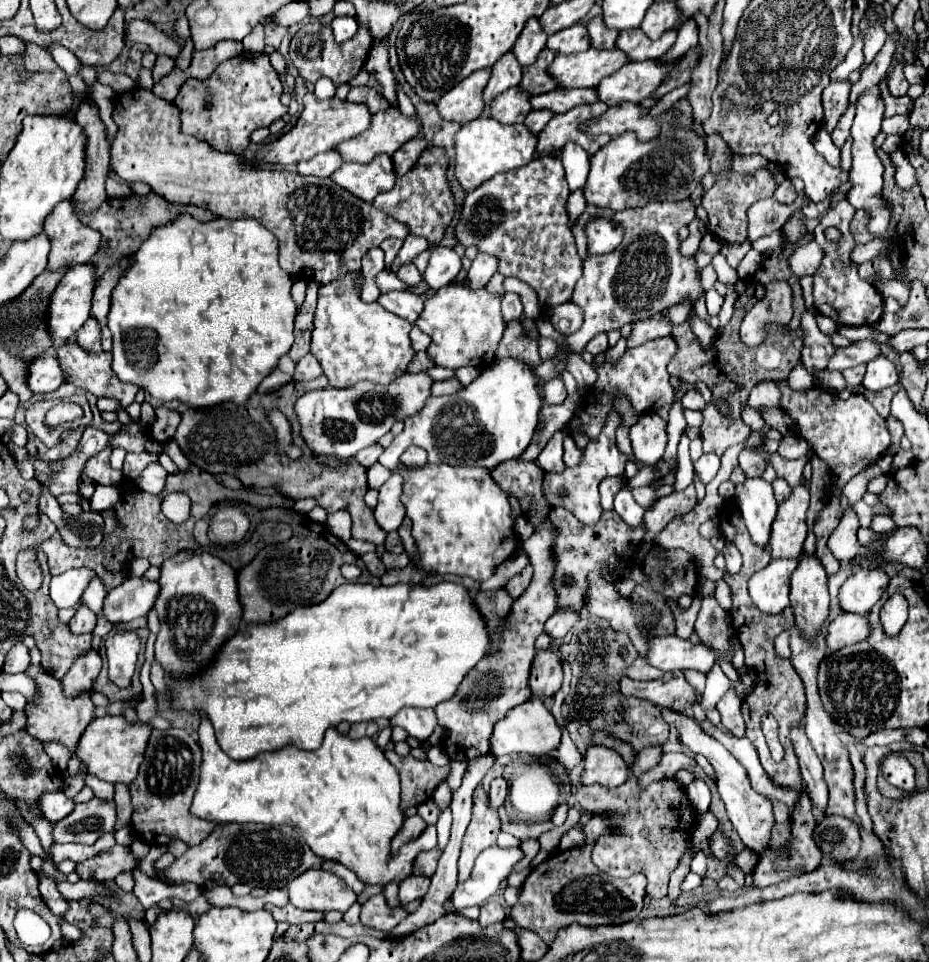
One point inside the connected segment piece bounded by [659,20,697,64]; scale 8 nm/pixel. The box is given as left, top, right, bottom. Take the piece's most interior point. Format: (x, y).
(687, 39)

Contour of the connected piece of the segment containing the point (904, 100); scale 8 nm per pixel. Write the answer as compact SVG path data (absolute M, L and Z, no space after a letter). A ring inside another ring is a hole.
M881 82L881 92L883 92L883 100L885 100L885 118L887 116L895 116L895 114L909 114L913 108L913 100L909 96L889 96L887 92L887 82Z

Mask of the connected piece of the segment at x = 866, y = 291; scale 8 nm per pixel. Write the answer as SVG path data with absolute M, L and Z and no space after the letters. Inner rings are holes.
M839 200L835 206L827 210L827 214L821 218L821 222L815 228L815 238L821 244L821 248L827 252L819 270L813 276L813 298L815 298L815 310L823 316L833 318L837 324L843 326L871 326L875 324L883 314L883 296L857 274L857 264L851 260L851 250L855 246L855 240L849 232L849 222L855 214L855 208L847 200ZM835 226L841 230L841 240L829 242L825 238L825 228Z

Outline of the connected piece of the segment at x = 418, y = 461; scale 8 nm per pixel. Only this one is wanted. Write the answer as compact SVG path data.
M409 446L403 454L401 454L401 464L405 468L423 468L427 464L427 452L419 446Z

